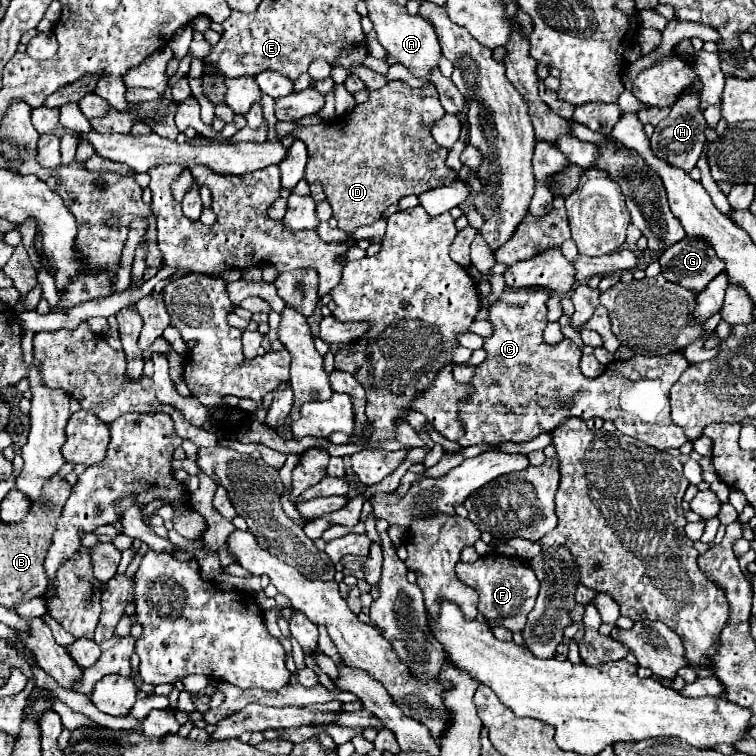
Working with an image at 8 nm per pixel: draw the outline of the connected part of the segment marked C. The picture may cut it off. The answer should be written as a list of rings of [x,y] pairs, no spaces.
[[[504,291],[502,297],[500,297],[500,301],[490,307],[490,317],[488,317],[488,321],[494,323],[494,333],[492,333],[488,339],[484,339],[484,349],[486,349],[488,357],[486,357],[486,361],[476,369],[474,377],[470,379],[470,383],[474,385],[474,395],[470,397],[470,401],[468,401],[466,405],[460,407],[460,411],[462,411],[460,417],[462,417],[462,423],[464,423],[466,435],[460,437],[458,445],[460,445],[460,447],[470,447],[470,445],[480,445],[480,443],[500,443],[500,441],[516,441],[516,443],[520,443],[520,441],[530,441],[530,439],[538,437],[540,433],[552,431],[552,429],[554,429],[556,425],[560,425],[566,417],[582,417],[582,419],[602,417],[604,421],[610,419],[610,421],[616,425],[616,429],[618,429],[620,433],[630,435],[630,437],[636,437],[638,441],[642,441],[642,443],[646,443],[646,445],[650,445],[650,447],[656,447],[656,449],[660,449],[660,451],[680,449],[680,447],[688,441],[688,437],[686,437],[684,429],[678,427],[678,425],[674,425],[672,419],[670,419],[670,399],[668,399],[668,393],[670,393],[672,385],[678,381],[680,373],[688,367],[688,361],[684,359],[684,355],[682,355],[682,353],[670,353],[670,355],[660,355],[660,357],[642,357],[642,355],[636,355],[636,357],[632,357],[632,359],[628,359],[628,361],[620,361],[620,359],[618,359],[618,361],[608,363],[608,365],[606,365],[606,371],[604,371],[600,377],[588,379],[588,377],[582,375],[582,371],[580,371],[580,367],[578,367],[578,363],[580,363],[580,351],[576,349],[576,345],[574,345],[570,339],[564,339],[564,341],[558,343],[558,345],[546,345],[546,343],[544,343],[542,331],[544,331],[544,327],[546,327],[546,323],[548,323],[548,321],[546,321],[546,301],[548,301],[548,295],[546,295],[544,291]]]

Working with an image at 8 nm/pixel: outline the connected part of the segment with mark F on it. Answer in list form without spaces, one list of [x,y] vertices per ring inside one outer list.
[[[488,555],[480,557],[476,563],[456,563],[456,575],[470,587],[474,587],[480,595],[478,611],[486,619],[494,619],[500,627],[508,631],[522,631],[526,625],[526,617],[536,603],[536,595],[540,591],[540,581],[536,579],[534,571],[528,569],[528,563],[518,557],[504,557],[504,555]]]

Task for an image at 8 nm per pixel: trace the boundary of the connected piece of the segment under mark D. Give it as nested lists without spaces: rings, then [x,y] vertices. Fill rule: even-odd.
[[[390,81],[384,89],[370,91],[366,103],[356,105],[350,115],[342,115],[330,125],[296,127],[294,123],[278,123],[276,131],[292,133],[306,143],[308,165],[304,179],[322,183],[338,227],[348,235],[344,245],[352,247],[354,229],[378,221],[404,195],[420,195],[456,181],[456,173],[446,165],[448,149],[432,139],[432,125],[444,113],[436,89],[412,89],[402,81]]]

